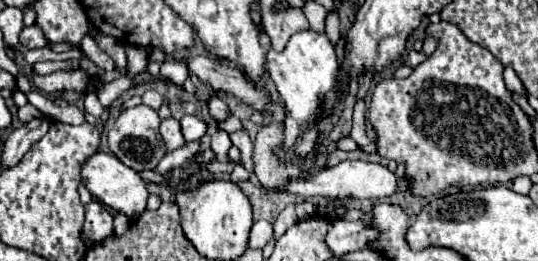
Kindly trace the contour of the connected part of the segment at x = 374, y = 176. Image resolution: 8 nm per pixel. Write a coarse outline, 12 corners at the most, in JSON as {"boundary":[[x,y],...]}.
{"boundary":[[345,160],[283,188],[299,196],[389,198],[409,192],[383,164]]}

